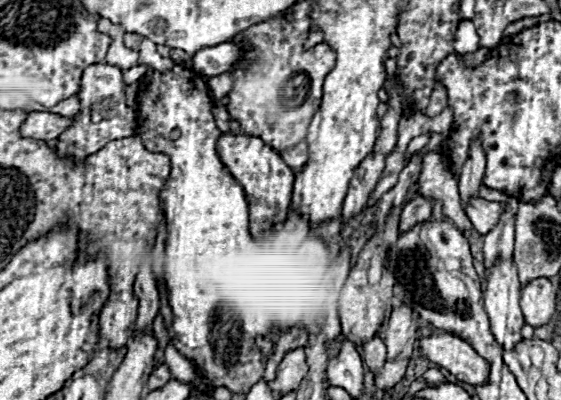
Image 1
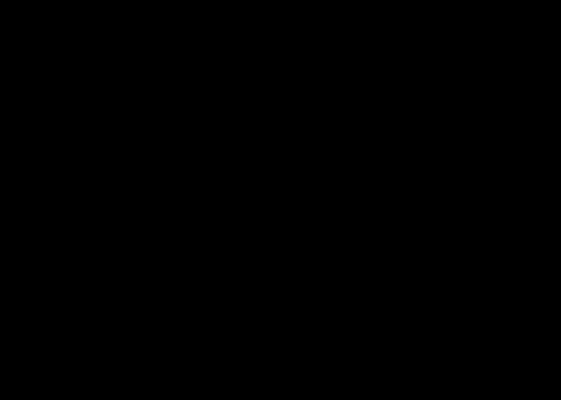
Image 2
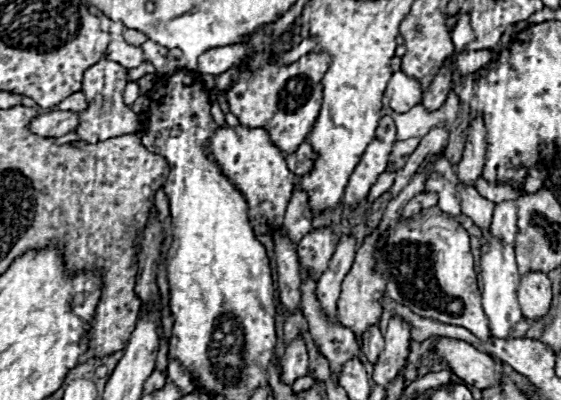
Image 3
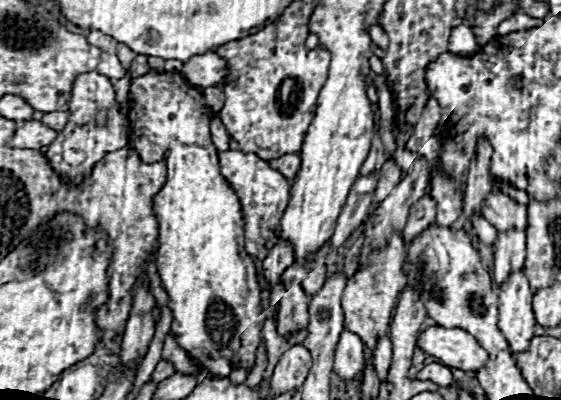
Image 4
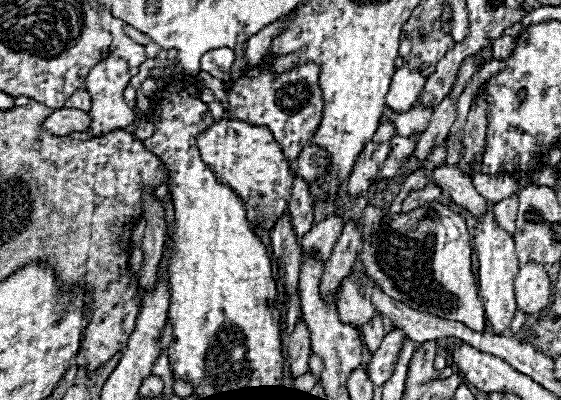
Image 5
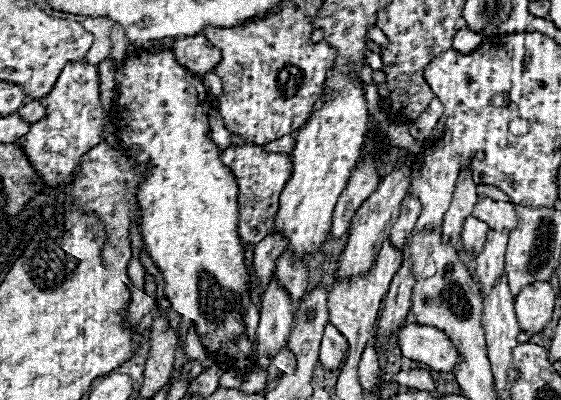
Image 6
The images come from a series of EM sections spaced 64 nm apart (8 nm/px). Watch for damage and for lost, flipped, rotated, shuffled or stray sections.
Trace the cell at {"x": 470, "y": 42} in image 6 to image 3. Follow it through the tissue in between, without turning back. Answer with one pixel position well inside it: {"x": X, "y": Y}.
{"x": 463, "y": 34}

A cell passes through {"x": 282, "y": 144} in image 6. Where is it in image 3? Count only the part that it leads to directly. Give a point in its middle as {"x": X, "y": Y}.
{"x": 300, "y": 163}

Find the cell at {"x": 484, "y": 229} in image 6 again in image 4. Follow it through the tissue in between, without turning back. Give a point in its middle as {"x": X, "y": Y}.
{"x": 489, "y": 236}

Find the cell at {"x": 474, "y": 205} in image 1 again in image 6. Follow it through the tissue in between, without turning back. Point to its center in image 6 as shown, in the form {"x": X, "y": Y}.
{"x": 500, "y": 215}

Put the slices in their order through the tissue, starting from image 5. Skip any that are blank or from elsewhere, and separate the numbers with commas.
5, 3, 1, 4, 6

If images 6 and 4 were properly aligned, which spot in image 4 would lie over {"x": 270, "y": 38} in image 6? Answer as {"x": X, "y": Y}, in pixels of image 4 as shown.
{"x": 269, "y": 46}

